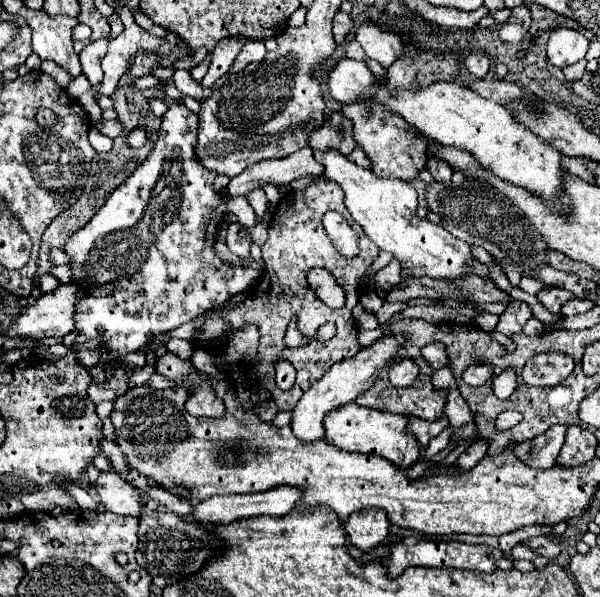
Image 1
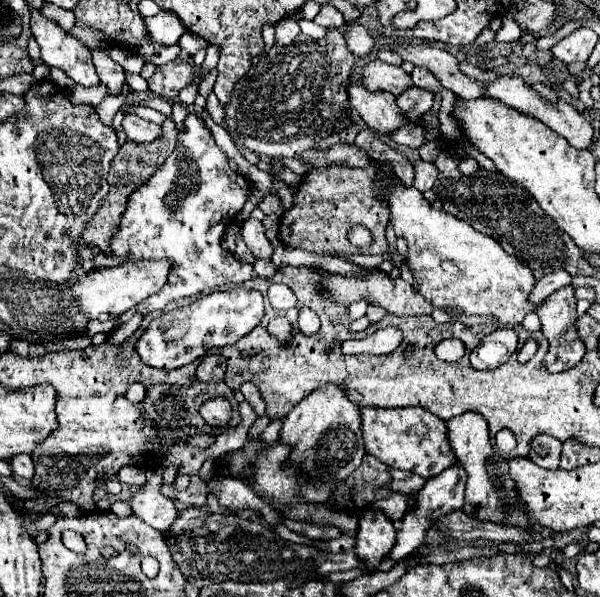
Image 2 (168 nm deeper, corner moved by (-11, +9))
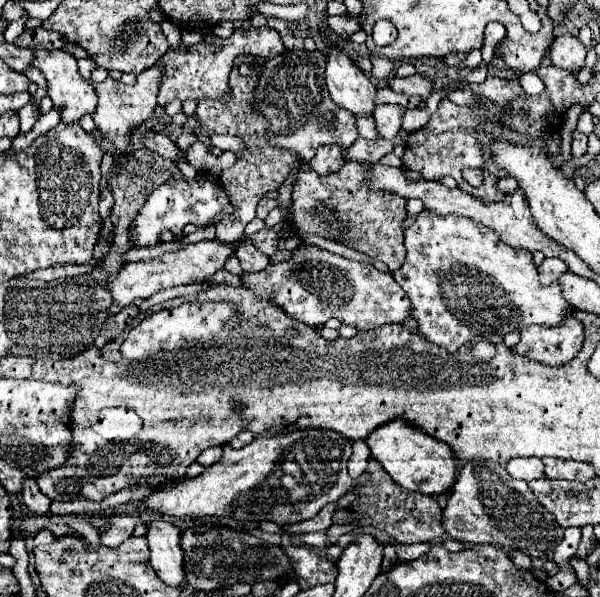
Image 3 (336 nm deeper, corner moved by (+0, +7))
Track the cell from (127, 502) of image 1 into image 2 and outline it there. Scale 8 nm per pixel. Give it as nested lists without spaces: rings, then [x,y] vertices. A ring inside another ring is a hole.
[[[161,467],[147,469],[147,483],[141,487],[137,495],[131,499],[131,507],[137,517],[141,517],[147,525],[153,529],[159,529],[161,535],[167,535],[171,529],[171,523],[177,519],[179,511],[175,503],[159,493],[163,479],[161,479]]]

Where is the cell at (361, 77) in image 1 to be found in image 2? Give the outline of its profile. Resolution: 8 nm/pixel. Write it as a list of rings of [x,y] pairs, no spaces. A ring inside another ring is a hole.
[[[371,61],[363,75],[361,75],[363,85],[369,91],[389,91],[395,97],[401,95],[403,91],[407,91],[407,87],[413,87],[413,79],[409,73],[405,73],[401,67],[395,65],[387,65],[383,61]]]

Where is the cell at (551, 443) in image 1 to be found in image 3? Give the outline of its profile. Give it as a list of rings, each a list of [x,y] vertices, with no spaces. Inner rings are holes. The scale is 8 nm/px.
[[[526,457],[526,459],[514,459],[506,465],[508,473],[516,479],[524,479],[524,481],[532,481],[544,475],[544,463],[542,459],[536,457]]]

